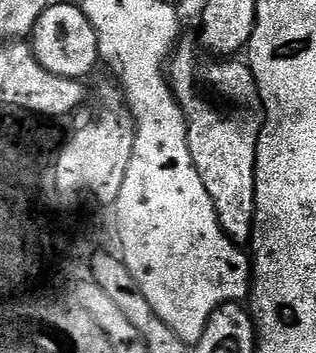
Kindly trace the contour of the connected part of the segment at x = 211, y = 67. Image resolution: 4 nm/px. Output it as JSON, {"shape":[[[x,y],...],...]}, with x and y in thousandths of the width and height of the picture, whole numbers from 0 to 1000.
{"shape":[[[576,113],[554,130],[532,178],[532,229],[589,331],[608,465],[620,465],[620,487],[671,558],[699,652],[731,686],[772,697],[804,654],[810,431],[835,343],[829,275],[775,173],[668,170],[614,119]]]}

